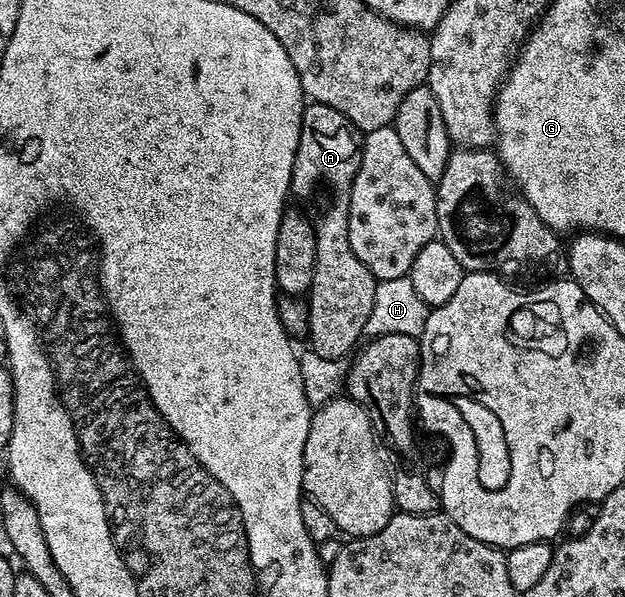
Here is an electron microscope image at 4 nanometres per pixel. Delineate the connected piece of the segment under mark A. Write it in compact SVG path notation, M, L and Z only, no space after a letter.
M310 103L301 114L301 137L293 163L291 192L303 203L317 207L313 220L313 285L307 293L307 343L319 358L328 360L344 361L358 347L357 339L365 336L367 318L371 318L371 306L375 306L375 290L379 283L371 270L359 262L355 250L351 250L349 237L351 186L359 170L362 139L363 133L346 116L339 114L339 110L331 110L331 106Z

